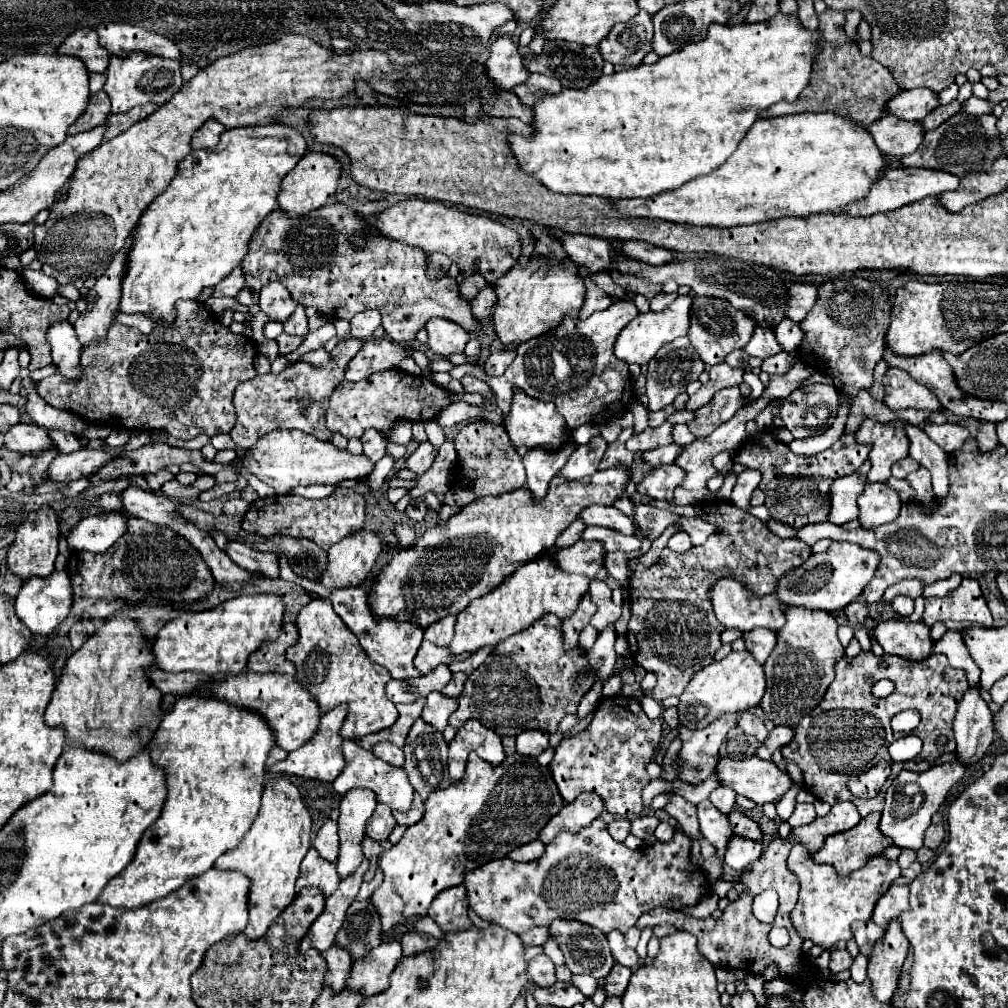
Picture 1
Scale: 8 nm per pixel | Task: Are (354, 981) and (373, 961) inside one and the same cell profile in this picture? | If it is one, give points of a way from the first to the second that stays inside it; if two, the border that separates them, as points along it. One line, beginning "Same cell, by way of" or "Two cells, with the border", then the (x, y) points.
Same cell, by way of (367, 975)

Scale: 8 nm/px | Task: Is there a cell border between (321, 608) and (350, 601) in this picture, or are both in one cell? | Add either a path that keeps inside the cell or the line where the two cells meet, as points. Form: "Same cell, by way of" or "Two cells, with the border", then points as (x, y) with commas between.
Two cells, with the border (321, 597), (331, 600), (333, 609), (345, 622), (345, 625), (357, 636), (361, 647), (369, 656), (369, 659), (382, 665), (389, 671)

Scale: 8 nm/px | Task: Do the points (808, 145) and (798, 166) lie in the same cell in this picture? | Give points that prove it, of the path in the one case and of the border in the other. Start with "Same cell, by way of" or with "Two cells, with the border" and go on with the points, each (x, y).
Same cell, by way of (804, 156)

